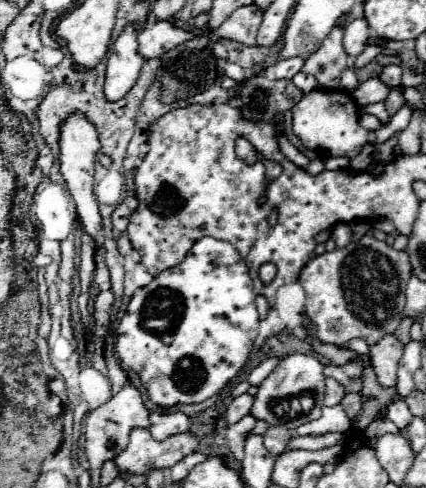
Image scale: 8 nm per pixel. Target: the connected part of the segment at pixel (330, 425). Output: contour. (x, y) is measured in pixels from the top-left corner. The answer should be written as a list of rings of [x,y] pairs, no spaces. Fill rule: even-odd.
[[[342,405],[324,407],[322,417],[316,421],[310,421],[306,425],[300,425],[296,431],[298,435],[322,435],[322,433],[346,433],[346,429],[352,425],[352,419],[346,415]]]

